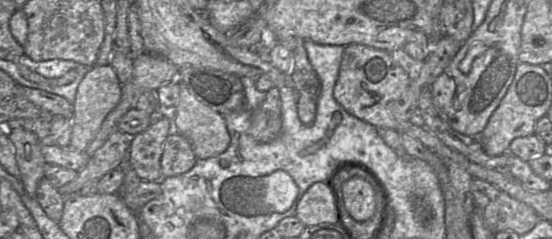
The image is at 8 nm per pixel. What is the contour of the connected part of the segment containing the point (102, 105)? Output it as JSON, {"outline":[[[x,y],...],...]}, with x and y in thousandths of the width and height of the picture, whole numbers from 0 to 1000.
{"outline":[[[170,272],[145,343],[132,431],[130,552],[125,615],[154,632],[178,556],[192,485],[214,439],[219,414],[219,351],[201,272]]]}

